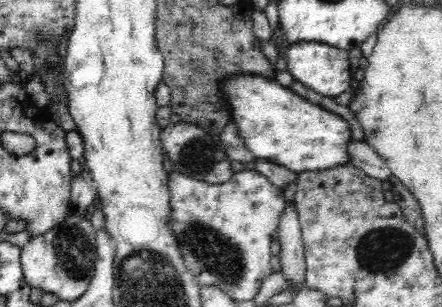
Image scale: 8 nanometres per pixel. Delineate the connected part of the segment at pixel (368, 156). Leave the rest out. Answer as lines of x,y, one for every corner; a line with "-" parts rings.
363,140
349,142
348,154
352,157
352,165
363,170
369,177
385,181
389,176
393,176
378,153

